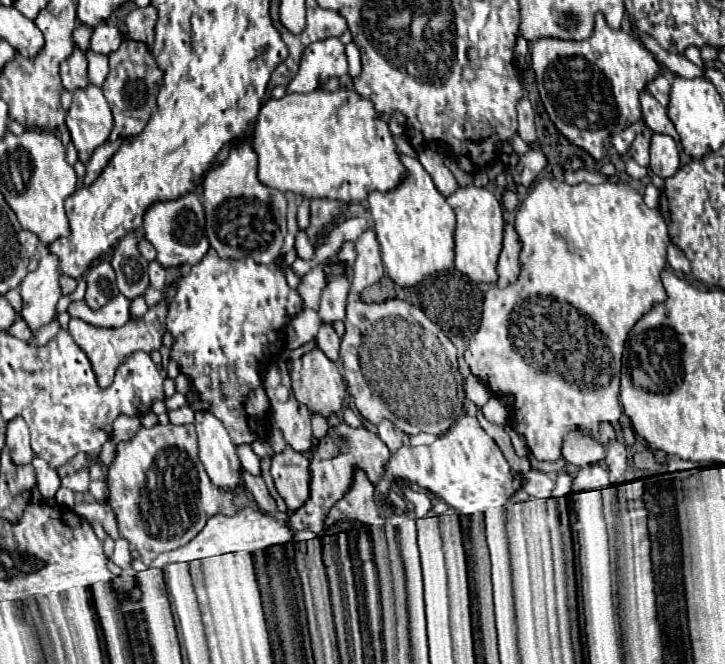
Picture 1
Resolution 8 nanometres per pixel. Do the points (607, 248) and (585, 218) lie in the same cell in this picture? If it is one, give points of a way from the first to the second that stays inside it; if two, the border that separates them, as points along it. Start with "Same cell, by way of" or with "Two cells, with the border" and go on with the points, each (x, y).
Same cell, by way of (585, 229)

